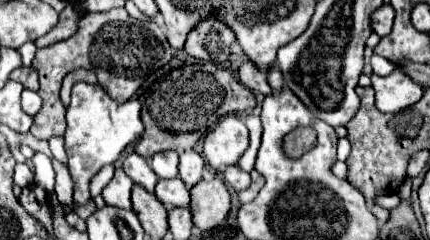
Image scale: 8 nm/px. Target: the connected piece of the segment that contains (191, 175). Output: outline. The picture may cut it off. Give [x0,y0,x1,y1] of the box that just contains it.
[179,150,205,188]

